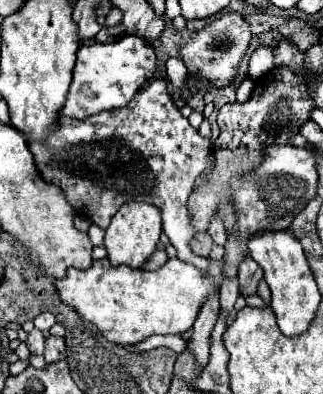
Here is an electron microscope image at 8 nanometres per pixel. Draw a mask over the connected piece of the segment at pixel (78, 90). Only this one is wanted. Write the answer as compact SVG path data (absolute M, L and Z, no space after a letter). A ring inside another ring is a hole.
M124 34L120 40L110 44L94 42L90 46L80 46L78 60L74 66L74 78L60 114L84 120L104 110L124 108L132 100L132 96L152 78L154 70L156 70L154 48L140 36Z

